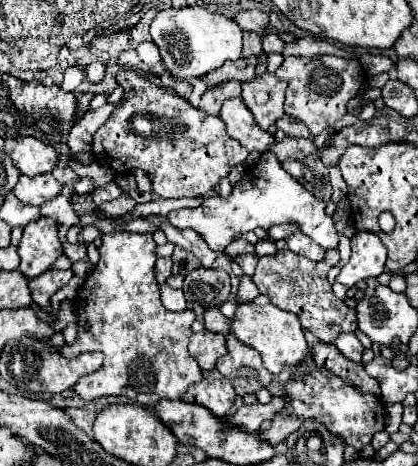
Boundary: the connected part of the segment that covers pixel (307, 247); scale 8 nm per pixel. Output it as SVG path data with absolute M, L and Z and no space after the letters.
M295 233L287 239L287 245L289 245L289 251L297 253L297 255L303 255L311 261L321 261L325 257L325 249L321 245L315 245L315 241L311 241L311 237L303 235L303 233Z

